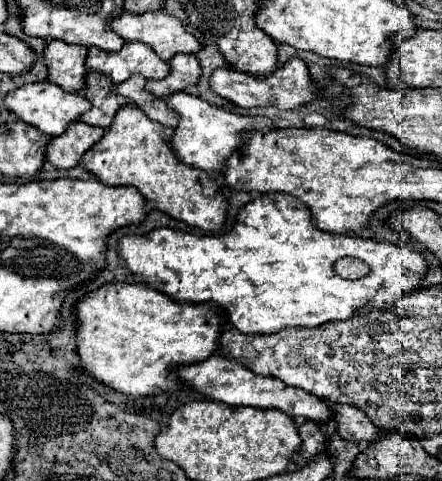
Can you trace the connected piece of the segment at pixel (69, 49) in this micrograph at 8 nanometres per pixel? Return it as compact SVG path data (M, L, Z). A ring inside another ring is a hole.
M48 41L42 57L48 69L48 81L60 85L68 93L76 93L84 89L86 61L88 49L82 45L70 45L64 41Z

